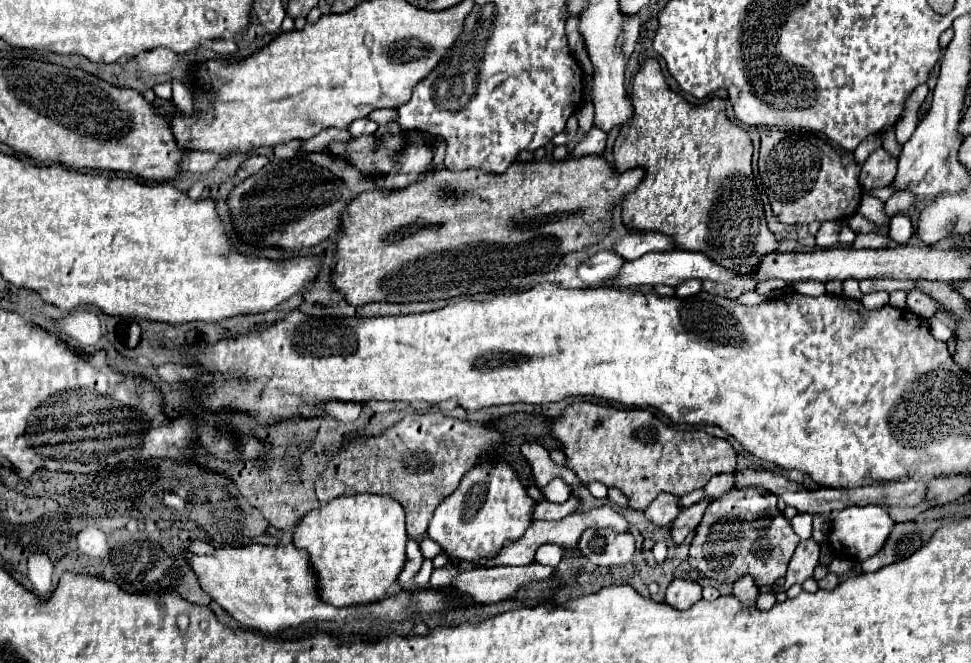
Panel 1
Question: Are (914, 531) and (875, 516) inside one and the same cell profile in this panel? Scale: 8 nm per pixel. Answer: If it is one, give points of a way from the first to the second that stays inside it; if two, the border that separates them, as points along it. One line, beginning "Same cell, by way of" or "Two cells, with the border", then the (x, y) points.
Two cells, with the border (862, 563), (884, 547), (885, 541), (888, 539), (895, 523)

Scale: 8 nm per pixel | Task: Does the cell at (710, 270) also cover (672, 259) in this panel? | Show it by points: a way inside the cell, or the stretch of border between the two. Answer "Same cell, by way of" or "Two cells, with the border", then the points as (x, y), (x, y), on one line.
Same cell, by way of (696, 259)

